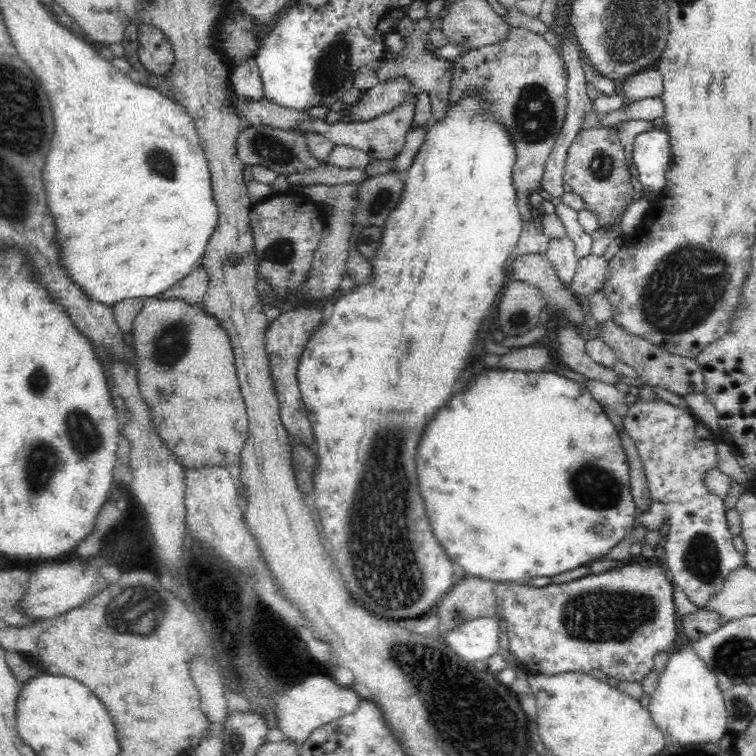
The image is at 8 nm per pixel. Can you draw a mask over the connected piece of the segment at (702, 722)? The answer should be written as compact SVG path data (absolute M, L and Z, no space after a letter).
M692 641L668 654L666 668L658 673L658 684L651 694L648 710L652 714L654 724L668 737L669 742L676 740L680 744L716 744L726 733L731 733L728 713L718 679L696 653L694 644Z

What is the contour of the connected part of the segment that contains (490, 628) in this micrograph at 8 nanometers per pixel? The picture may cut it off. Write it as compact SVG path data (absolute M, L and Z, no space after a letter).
M474 618L446 634L443 641L466 662L487 661L500 650L501 631L498 621L497 618Z

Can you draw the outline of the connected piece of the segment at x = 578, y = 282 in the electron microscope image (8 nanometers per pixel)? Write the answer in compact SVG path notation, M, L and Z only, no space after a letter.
M593 253L578 259L577 269L571 282L571 292L580 300L603 288L608 261Z

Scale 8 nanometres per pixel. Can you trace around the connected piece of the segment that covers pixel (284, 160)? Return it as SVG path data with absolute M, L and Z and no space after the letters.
M251 126L242 129L238 134L238 157L246 166L260 165L276 172L277 175L304 174L325 164L314 157L305 141L305 135L299 131L286 131L267 126Z

